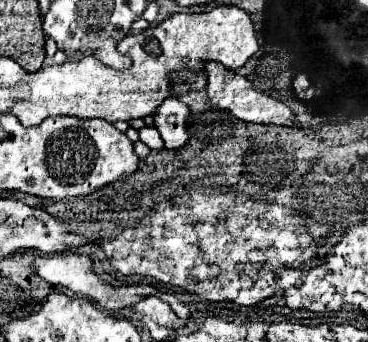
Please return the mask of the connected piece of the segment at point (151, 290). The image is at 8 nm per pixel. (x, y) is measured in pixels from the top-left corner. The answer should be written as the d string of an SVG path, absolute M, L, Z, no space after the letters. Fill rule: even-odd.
M72 253L72 255L52 255L52 257L44 257L44 255L32 255L32 263L30 263L30 269L44 281L48 281L50 285L62 285L66 289L70 289L72 293L80 295L80 297L88 297L88 299L94 299L96 303L100 303L102 309L106 311L116 311L116 309L122 309L122 307L130 307L134 305L140 297L154 296L160 297L162 301L166 301L172 311L180 317L180 319L188 319L190 317L190 311L188 307L178 301L174 295L170 293L164 293L152 285L120 285L120 287L114 287L106 281L102 281L96 273L94 273L94 263L88 255L82 255L82 253Z

